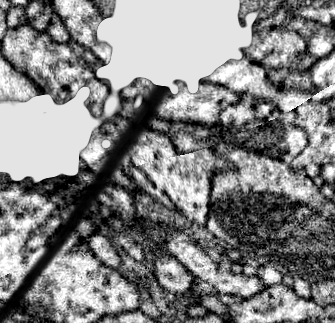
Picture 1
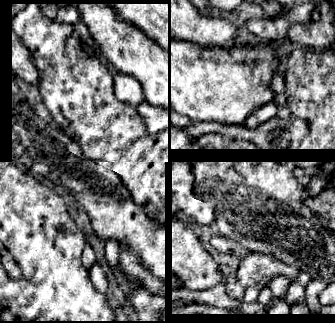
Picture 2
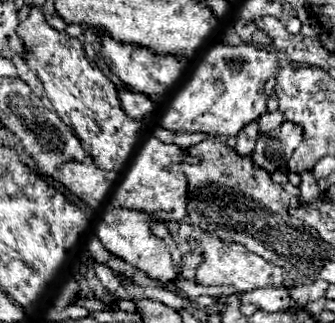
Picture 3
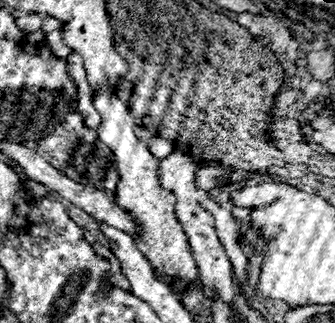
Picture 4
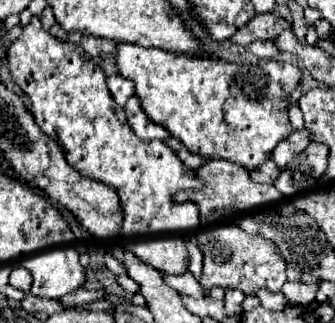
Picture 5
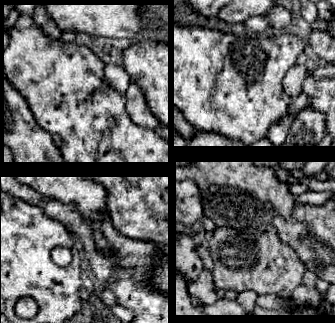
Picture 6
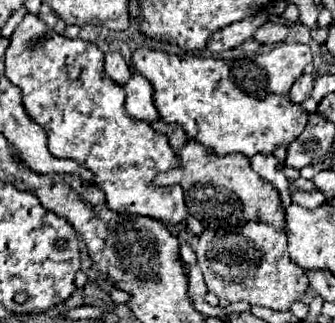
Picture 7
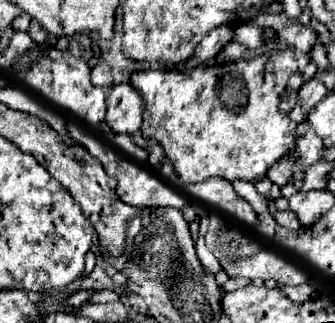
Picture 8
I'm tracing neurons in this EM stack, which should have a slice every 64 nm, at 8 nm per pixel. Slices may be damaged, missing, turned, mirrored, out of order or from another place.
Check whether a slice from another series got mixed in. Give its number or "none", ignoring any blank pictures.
4

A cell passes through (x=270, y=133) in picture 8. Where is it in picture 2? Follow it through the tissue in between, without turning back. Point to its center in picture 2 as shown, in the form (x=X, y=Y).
(x=221, y=85)

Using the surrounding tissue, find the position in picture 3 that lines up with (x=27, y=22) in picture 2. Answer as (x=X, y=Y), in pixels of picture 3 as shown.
(x=34, y=30)

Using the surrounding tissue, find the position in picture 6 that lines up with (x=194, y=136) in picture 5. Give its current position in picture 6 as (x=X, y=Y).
(x=192, y=107)

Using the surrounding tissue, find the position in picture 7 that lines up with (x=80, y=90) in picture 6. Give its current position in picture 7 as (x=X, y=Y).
(x=78, y=84)

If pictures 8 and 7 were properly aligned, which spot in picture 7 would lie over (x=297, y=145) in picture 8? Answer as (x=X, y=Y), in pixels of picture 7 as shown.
(x=312, y=128)

